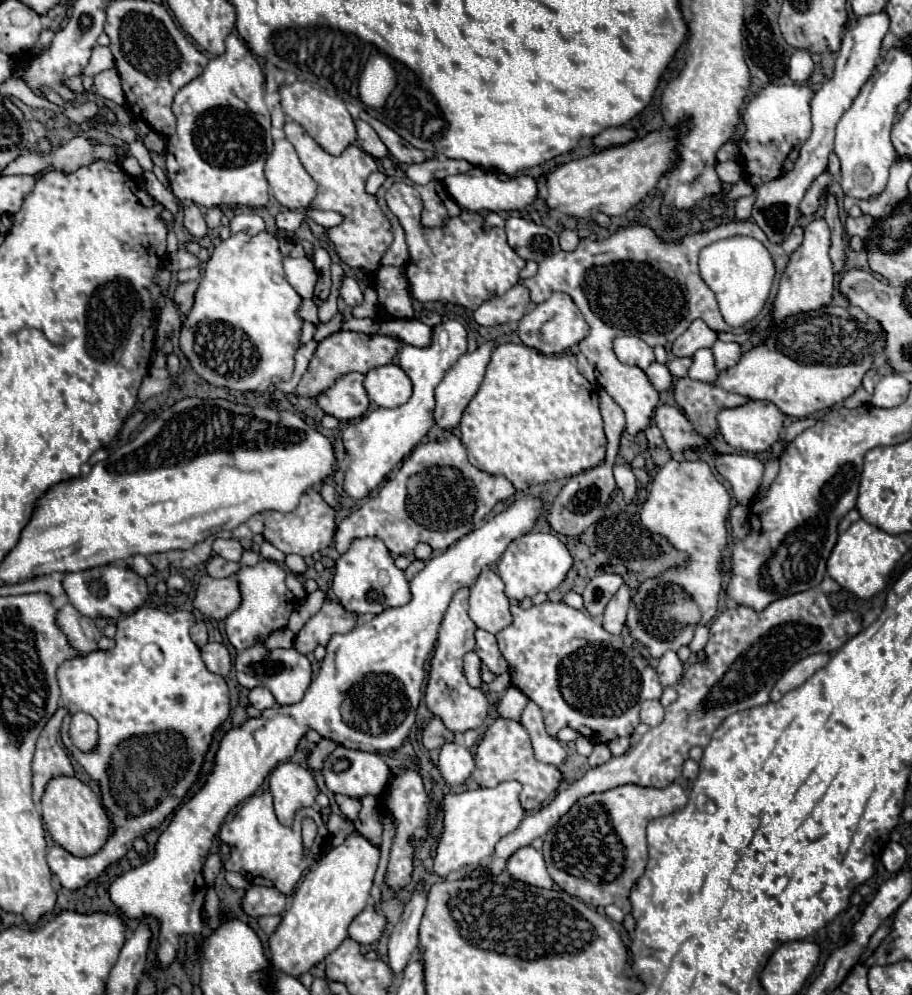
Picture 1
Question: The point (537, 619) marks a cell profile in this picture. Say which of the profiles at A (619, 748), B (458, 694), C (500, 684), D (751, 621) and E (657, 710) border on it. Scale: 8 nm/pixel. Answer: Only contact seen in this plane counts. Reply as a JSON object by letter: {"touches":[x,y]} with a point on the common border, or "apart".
{"A":{"touches":[617,737]},"B":"apart","C":{"touches":[510,677]},"D":{"touches":[635,729]},"E":{"touches":[640,707]}}

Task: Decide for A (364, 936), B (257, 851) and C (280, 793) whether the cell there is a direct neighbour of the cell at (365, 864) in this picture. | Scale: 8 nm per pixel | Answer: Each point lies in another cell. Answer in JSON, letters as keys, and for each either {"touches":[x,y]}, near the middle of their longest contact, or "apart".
{"A":{"touches":[354,918]},"B":{"touches":[304,873]},"C":"apart"}

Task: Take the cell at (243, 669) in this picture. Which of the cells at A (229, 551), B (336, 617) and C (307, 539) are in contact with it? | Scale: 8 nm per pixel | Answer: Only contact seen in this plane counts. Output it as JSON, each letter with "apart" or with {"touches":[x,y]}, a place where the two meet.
{"A":"apart","B":{"touches":[298,651]},"C":"apart"}

